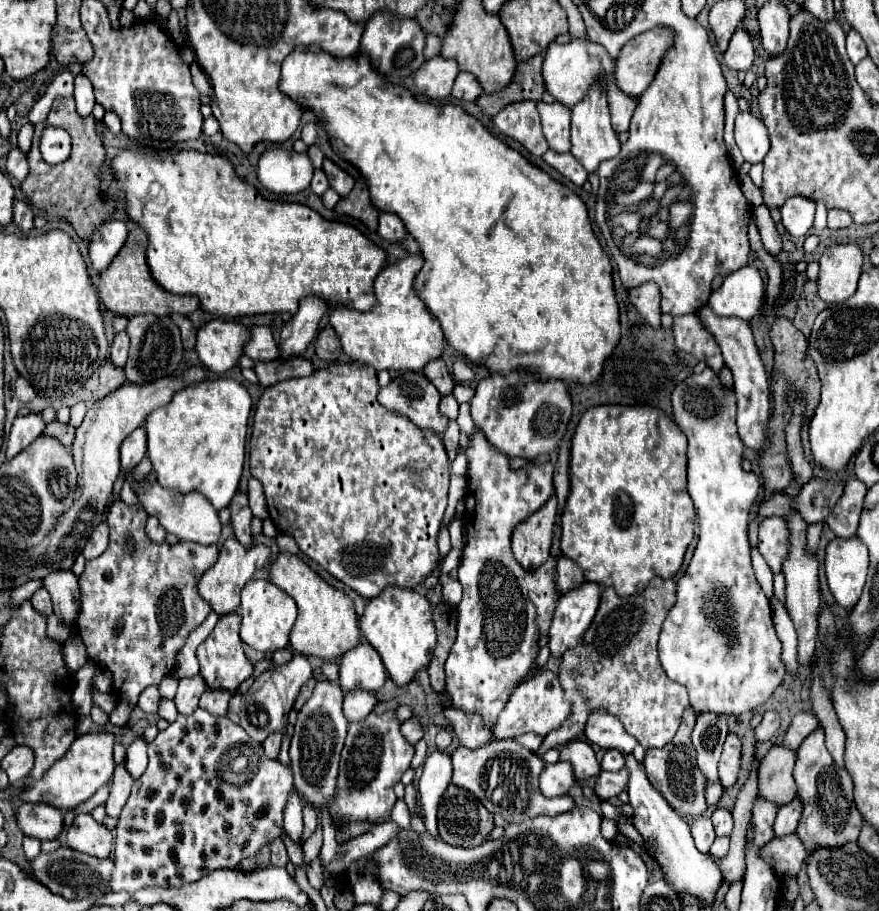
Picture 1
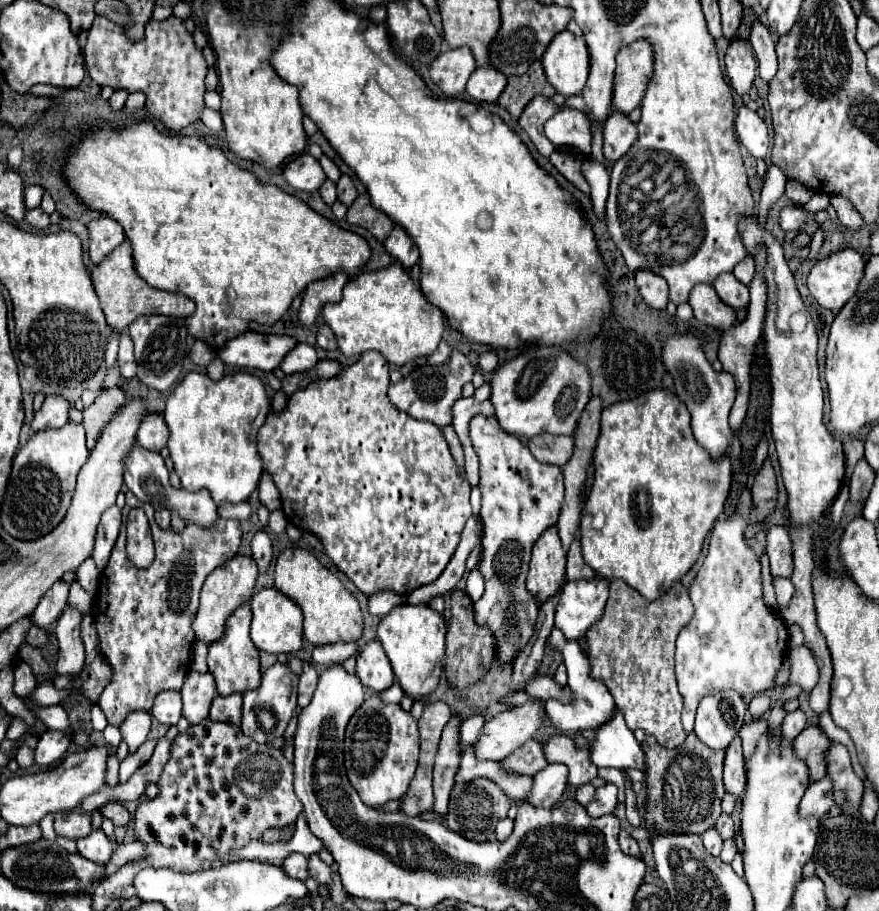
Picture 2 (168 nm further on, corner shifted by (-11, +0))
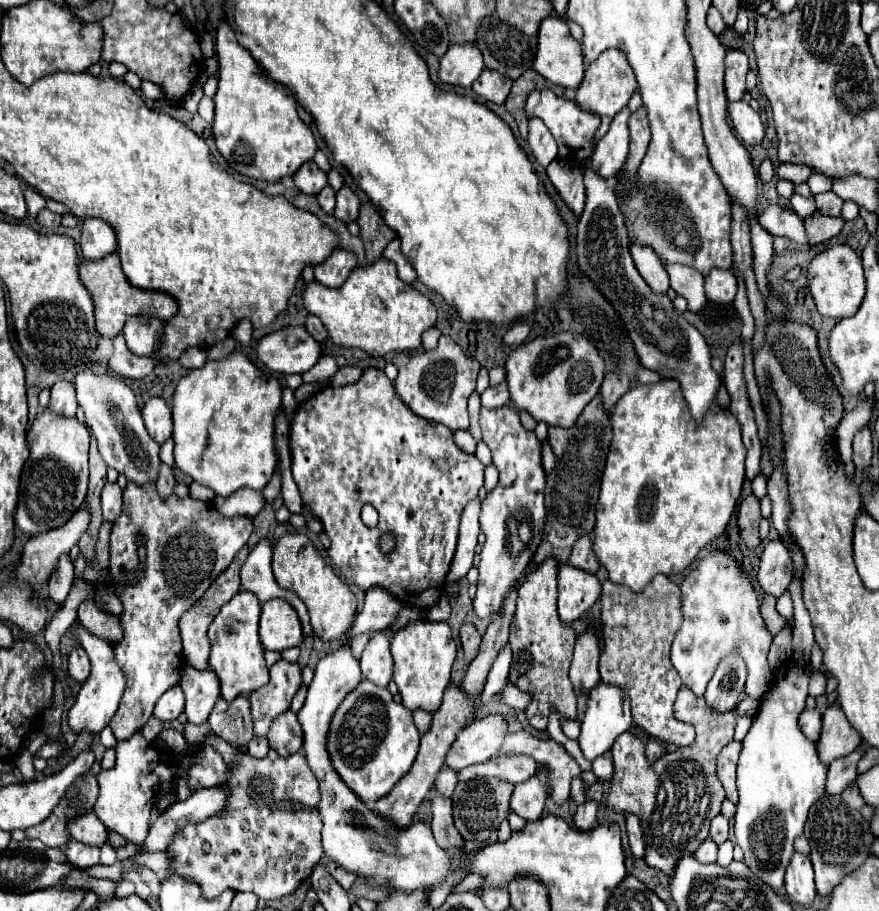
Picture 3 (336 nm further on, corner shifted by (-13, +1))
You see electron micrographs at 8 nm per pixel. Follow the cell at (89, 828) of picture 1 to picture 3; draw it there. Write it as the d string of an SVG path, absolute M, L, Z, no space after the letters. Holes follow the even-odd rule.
M70 841L64 847L64 855L66 855L68 863L72 863L72 867L86 871L86 869L98 865L100 849L98 847L88 847L88 845L78 843L78 841Z

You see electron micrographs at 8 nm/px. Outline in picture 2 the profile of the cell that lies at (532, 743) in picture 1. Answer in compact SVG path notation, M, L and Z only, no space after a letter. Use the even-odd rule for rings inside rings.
M558 628L552 630L548 642L550 642L550 646L552 646L554 650L558 650L558 652L562 654L564 664L566 664L566 668L568 668L568 684L570 684L570 688L572 688L572 692L574 692L574 702L568 704L568 706L560 706L560 702L548 700L548 704L546 704L546 714L550 716L552 728L554 728L556 732L560 732L560 734L572 734L572 732L578 732L578 730L598 730L606 720L610 720L610 716L614 716L614 712L618 712L618 708L616 708L616 704L614 704L614 700L612 700L608 688L606 688L602 682L592 680L592 678L588 676L590 664L588 664L588 658L586 658L586 654L582 652L582 648L580 648L578 642L568 640Z

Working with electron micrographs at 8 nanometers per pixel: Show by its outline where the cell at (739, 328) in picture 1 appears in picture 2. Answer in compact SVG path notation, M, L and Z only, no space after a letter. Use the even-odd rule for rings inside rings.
M708 284L694 286L694 290L690 292L690 306L700 324L712 326L720 332L734 328L738 322L736 312L728 304L722 304L722 300L714 292L714 288Z

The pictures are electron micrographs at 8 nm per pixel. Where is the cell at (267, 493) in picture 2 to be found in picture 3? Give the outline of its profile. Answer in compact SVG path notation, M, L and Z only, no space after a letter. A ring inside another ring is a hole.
M276 471L274 473L274 477L272 477L272 481L264 487L264 495L266 495L266 501L268 503L272 503L278 495L280 495L280 483L282 483L282 475L280 475L280 471Z

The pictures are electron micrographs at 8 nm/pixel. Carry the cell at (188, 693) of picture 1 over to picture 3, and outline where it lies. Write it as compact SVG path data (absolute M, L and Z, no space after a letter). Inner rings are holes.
M190 665L180 671L180 687L186 695L186 717L190 723L200 725L208 719L214 703L220 699L220 685L214 671L198 671Z

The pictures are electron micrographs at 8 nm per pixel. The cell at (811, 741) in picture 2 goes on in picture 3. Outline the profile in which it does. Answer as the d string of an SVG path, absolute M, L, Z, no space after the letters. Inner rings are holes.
M832 703L824 713L824 729L818 739L820 761L830 765L834 759L854 751L860 743L860 733L848 725L848 719L844 711L840 711L838 703Z

